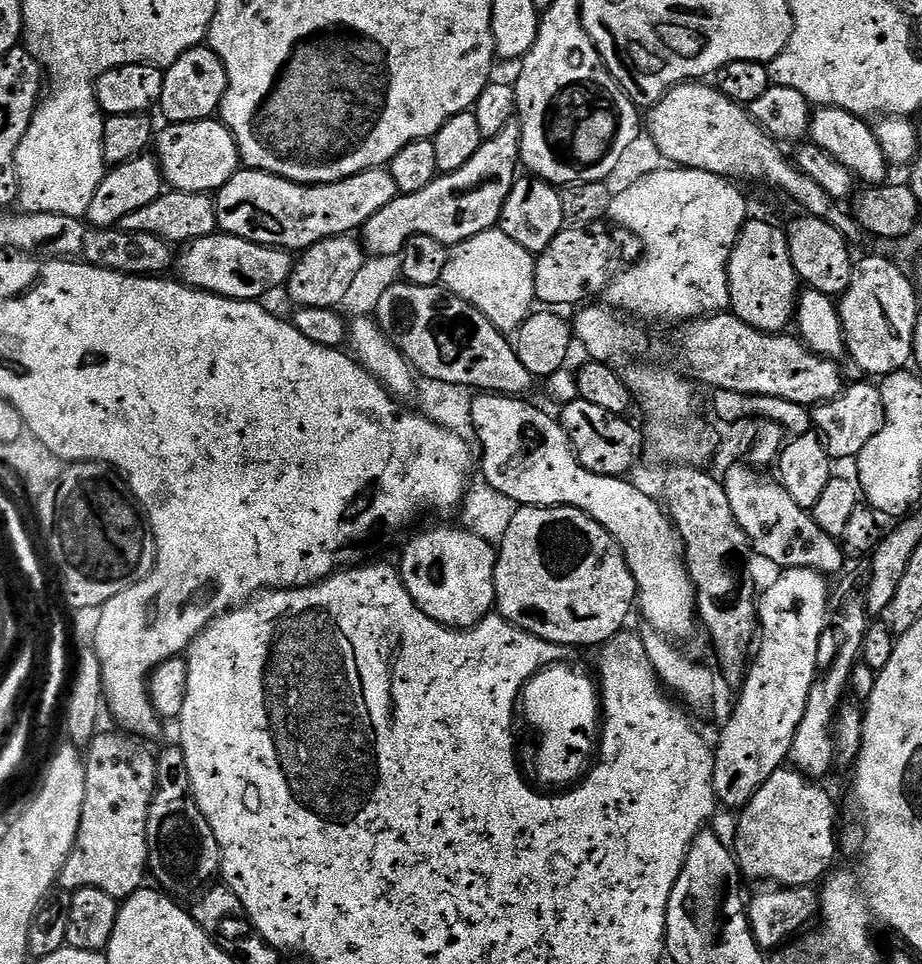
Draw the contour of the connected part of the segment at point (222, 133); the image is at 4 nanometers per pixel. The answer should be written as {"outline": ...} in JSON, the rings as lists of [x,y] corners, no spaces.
{"outline":[[[216,118],[168,124],[161,132],[159,129],[154,140],[154,156],[164,175],[165,185],[178,192],[215,194],[242,168],[234,134],[230,134],[227,126]]]}

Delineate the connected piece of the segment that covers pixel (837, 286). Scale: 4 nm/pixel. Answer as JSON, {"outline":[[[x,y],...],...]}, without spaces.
{"outline":[[[800,214],[800,217],[786,228],[790,246],[790,262],[794,262],[794,270],[801,281],[811,291],[821,292],[833,298],[844,295],[844,291],[852,281],[854,267],[852,252],[848,249],[848,240],[836,227],[833,221]]]}

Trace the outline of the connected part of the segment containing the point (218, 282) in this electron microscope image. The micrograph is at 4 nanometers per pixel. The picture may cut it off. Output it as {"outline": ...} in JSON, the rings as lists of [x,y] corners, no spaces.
{"outline":[[[223,234],[193,240],[181,252],[184,253],[175,257],[174,272],[185,288],[197,288],[199,292],[212,292],[231,300],[263,301],[267,292],[287,285],[294,263],[293,253],[285,249]]]}

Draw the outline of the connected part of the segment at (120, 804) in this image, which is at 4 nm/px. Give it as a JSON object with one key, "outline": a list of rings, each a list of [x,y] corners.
{"outline":[[[101,731],[92,737],[92,741],[86,746],[86,755],[84,756],[84,769],[86,770],[86,798],[82,802],[82,822],[78,822],[78,838],[66,858],[66,862],[60,871],[58,881],[59,887],[64,887],[65,893],[71,894],[77,892],[79,888],[93,888],[102,890],[102,894],[110,894],[117,902],[123,902],[139,892],[146,884],[146,873],[148,871],[148,839],[146,838],[146,826],[148,825],[148,814],[152,805],[152,798],[156,793],[156,756],[147,748],[143,739],[137,738],[131,734],[119,734],[115,736],[112,732]]]}

